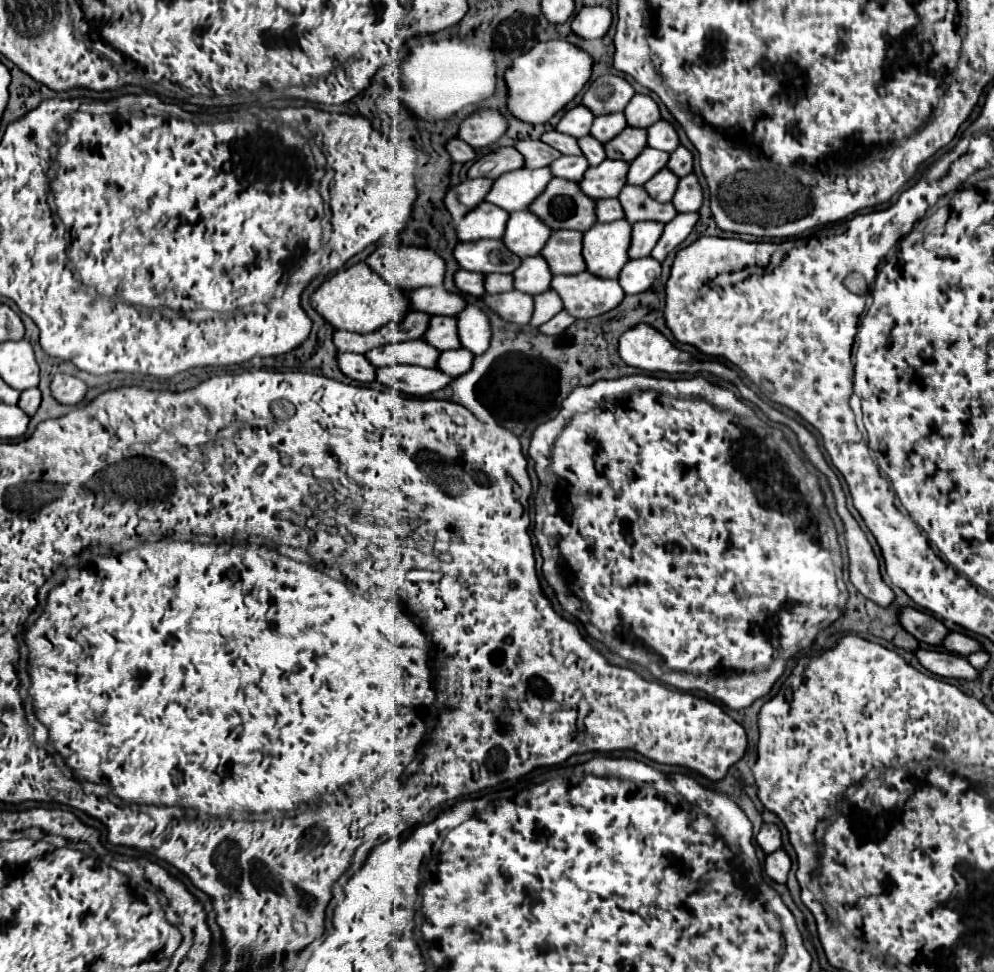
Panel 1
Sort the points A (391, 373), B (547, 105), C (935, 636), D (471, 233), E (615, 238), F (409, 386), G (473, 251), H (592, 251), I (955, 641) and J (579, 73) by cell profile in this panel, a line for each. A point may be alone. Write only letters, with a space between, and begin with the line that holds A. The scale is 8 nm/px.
A F
B J
C
D
E H
G
I

